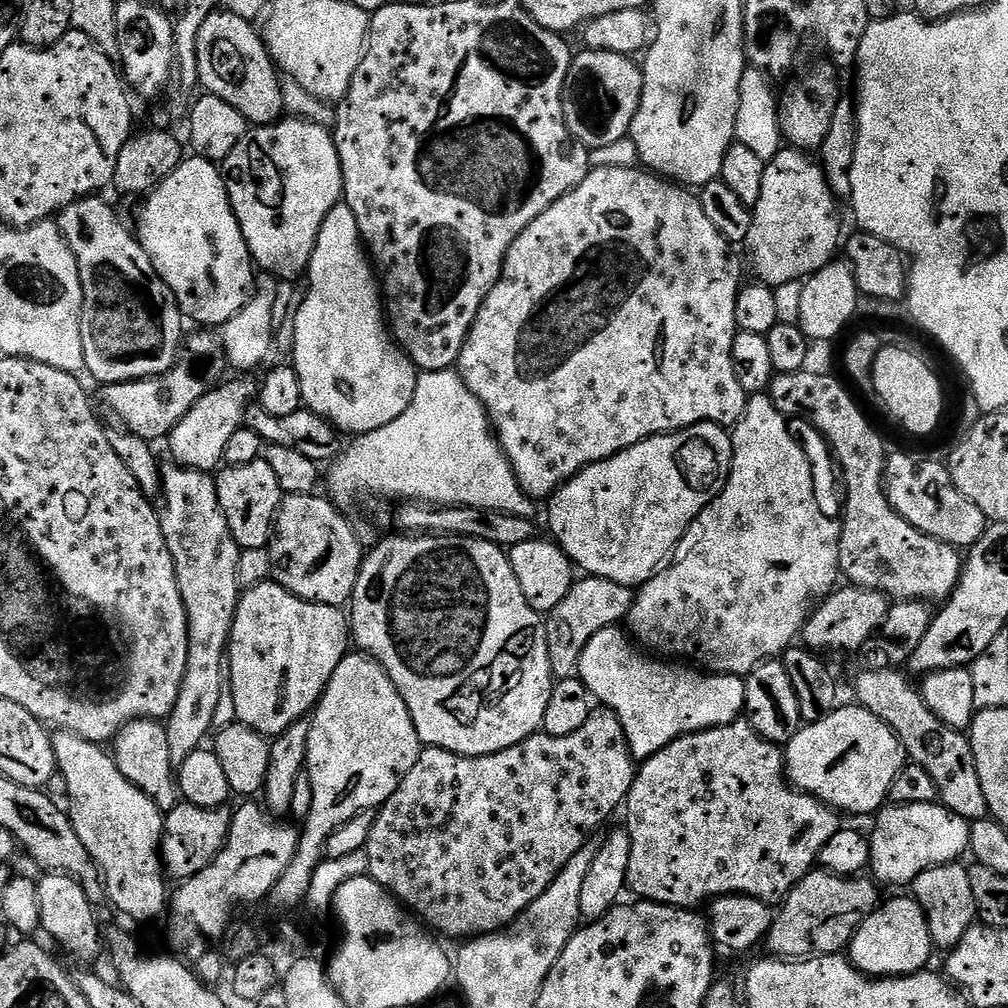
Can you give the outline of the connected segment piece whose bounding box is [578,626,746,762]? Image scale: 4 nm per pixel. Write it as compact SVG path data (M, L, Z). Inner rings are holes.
M616 626L598 630L598 634L586 642L578 679L588 687L589 692L604 692L603 707L609 708L622 722L628 733L628 743L632 745L633 760L649 760L680 736L705 732L708 728L732 724L741 719L746 698L741 677L709 674L680 662L653 658L638 650L637 645L620 630Z

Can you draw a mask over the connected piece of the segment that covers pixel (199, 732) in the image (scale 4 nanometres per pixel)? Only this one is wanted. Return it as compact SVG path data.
M169 463L162 472L163 500L160 525L176 563L178 590L188 619L186 674L178 702L174 702L174 710L166 718L170 758L173 765L179 766L201 748L208 732L210 736L214 714L218 714L218 698L226 694L226 653L232 638L232 619L242 595L242 549L234 542L230 522L226 522L218 502L215 479L209 473Z

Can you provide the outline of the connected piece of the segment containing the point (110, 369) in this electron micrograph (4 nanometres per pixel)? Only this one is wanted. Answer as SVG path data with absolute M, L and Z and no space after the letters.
M99 195L86 196L82 200L76 200L70 206L66 206L64 211L59 213L58 223L60 232L64 235L64 241L70 246L70 250L74 254L74 258L78 262L78 270L80 271L80 281L82 282L82 290L84 291L84 305L82 306L82 314L80 315L80 325L82 326L82 354L84 355L84 366L87 375L92 375L94 379L100 383L100 386L110 384L125 384L131 380L148 380L151 376L161 376L163 372L168 372L176 365L176 361L180 355L182 341L185 339L184 324L186 325L186 317L176 305L176 299L170 289L168 289L160 276L154 270L154 266L150 262L150 258L146 254L146 250L141 246L139 240L136 239L133 229L128 228L120 221L120 216L107 204L106 201L100 200Z

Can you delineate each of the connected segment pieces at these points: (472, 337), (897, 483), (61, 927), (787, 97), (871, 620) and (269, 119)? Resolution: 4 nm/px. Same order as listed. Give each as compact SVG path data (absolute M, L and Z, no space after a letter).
M618 166L592 168L579 186L567 192L562 198L558 198L558 202L554 202L554 206L550 206L545 212L538 214L538 218L534 218L534 222L530 222L530 226L526 226L526 230L522 230L522 234L518 234L518 238L514 238L514 242L504 259L504 274L496 283L494 290L484 300L482 310L462 346L458 371L460 377L466 382L468 389L488 409L488 418L492 422L494 435L499 440L502 450L508 455L508 460L512 464L512 469L516 472L522 490L527 496L532 497L533 501L547 501L552 493L559 490L571 476L576 476L583 468L587 468L590 464L602 462L606 458L610 458L614 454L618 454L622 450L648 439L650 436L663 436L666 432L680 432L683 428L689 428L695 424L710 423L721 426L734 426L740 421L748 405L749 393L742 390L742 382L738 382L738 374L734 374L732 351L734 350L734 338L738 331L736 326L736 299L740 297L742 279L740 280L740 264L732 257L732 251L734 251L734 248L730 241L722 234L718 234L718 230L714 230L714 222L710 222L710 218L706 218L706 210L702 210L702 202L695 191L689 190L687 187L667 178L661 178L651 171L641 170L636 166L631 168L619 168Z
M896 452L892 456L891 453L884 466L884 493L888 495L890 506L894 506L896 513L906 518L910 526L914 526L930 538L946 542L957 550L971 550L990 527L988 516L982 514L982 510L978 510L978 506L974 506L974 502L970 502L970 498L966 498L966 494L962 494L958 486L954 486L948 473L947 463L940 461L939 464L928 456L915 456L912 452Z
M44 874L36 880L38 890L38 910L40 911L40 928L56 944L61 944L76 960L88 966L91 960L102 956L102 932L96 921L94 902L82 890L82 886L73 876Z
M812 64L805 72L800 72L784 88L780 96L780 132L791 147L801 152L815 153L830 131L830 122L834 119L834 110L842 99L840 80L835 64Z
M855 586L837 587L809 615L808 622L802 629L803 643L817 654L852 652L855 648L863 649L868 641L873 639L874 634L879 633L889 607L889 597L885 596L883 592Z
M217 10L202 22L202 30L198 30L198 74L199 83L204 84L205 93L222 98L222 102L230 102L242 118L248 120L249 125L263 126L274 124L285 115L282 102L282 76L272 61L267 46L264 45L264 37L254 29L253 21L243 20L238 14Z

